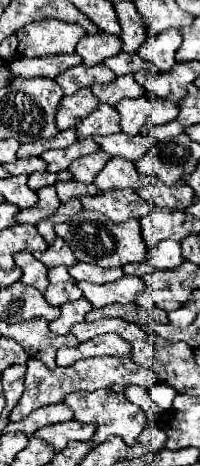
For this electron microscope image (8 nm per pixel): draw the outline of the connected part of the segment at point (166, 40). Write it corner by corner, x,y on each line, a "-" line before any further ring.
166,30
162,34
150,36
146,42
146,60
156,64
160,70
168,72
176,64
176,50
182,42
182,36
178,30

